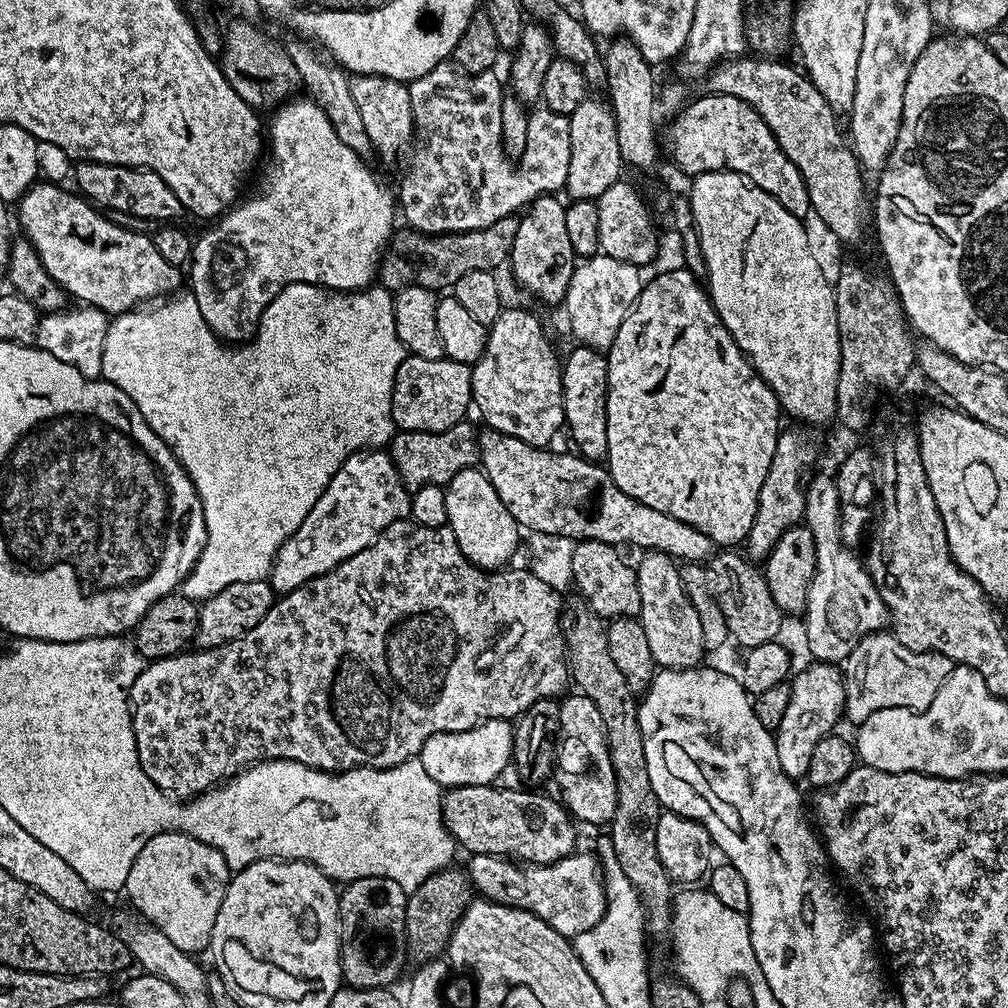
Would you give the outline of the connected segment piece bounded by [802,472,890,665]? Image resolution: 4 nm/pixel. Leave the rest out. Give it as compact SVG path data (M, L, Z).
M824 472L807 481L804 489L803 523L814 534L816 569L810 582L808 599L804 601L802 619L808 635L811 659L816 662L839 665L866 638L889 627L887 606L882 602L870 578L865 561L855 556L853 549L840 539L840 495L835 479Z

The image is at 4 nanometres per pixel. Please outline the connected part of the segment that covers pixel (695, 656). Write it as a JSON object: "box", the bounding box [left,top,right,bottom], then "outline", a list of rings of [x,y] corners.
{"box":[635,550,706,668],"outline":[[[648,550],[643,553],[640,564],[635,565],[640,599],[639,622],[646,630],[647,643],[653,662],[660,668],[695,668],[706,655],[702,642],[702,622],[698,610],[684,589],[680,568],[673,557],[664,552]]]}

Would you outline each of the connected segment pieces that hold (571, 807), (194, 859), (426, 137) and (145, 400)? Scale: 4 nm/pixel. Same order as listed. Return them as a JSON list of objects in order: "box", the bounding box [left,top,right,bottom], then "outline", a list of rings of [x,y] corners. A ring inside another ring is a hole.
[{"box":[554,694,618,825],"outline":[[[583,694],[575,695],[565,695],[560,700],[560,735],[554,780],[560,783],[559,799],[577,821],[607,825],[618,806],[618,794],[606,730],[602,726],[602,714],[598,714],[598,706],[594,706],[594,702],[590,702],[590,698]]]},{"box":[123,832,230,950],"outline":[[[163,832],[162,834],[149,836],[146,846],[142,846],[142,850],[138,850],[138,858],[134,858],[134,866],[130,866],[130,874],[126,878],[123,891],[125,893],[128,892],[129,902],[137,908],[133,909],[143,919],[147,920],[149,924],[158,926],[158,930],[162,930],[166,934],[166,938],[170,938],[174,942],[174,946],[185,950],[196,950],[192,948],[207,949],[212,942],[214,922],[218,918],[218,906],[222,906],[222,898],[226,898],[229,879],[230,870],[226,866],[226,858],[222,858],[222,854],[218,854],[218,850],[214,850],[214,846],[206,846],[206,842],[198,842],[198,838],[190,838],[190,834],[186,834],[185,832]]]},{"box":[398,62,570,236],"outline":[[[445,62],[408,84],[414,143],[410,148],[412,157],[408,160],[408,169],[400,180],[400,192],[398,188],[398,208],[409,229],[427,232],[430,236],[482,230],[498,222],[498,218],[519,213],[539,196],[559,193],[567,185],[570,174],[570,122],[567,116],[543,106],[537,107],[537,112],[533,111],[528,117],[526,150],[518,158],[520,165],[515,168],[512,165],[515,163],[504,152],[503,143],[493,139],[484,144],[484,104],[480,101],[480,92],[468,88],[467,82],[460,79],[464,79],[461,73]]]},{"box":[100,284,405,602],"outline":[[[287,284],[273,298],[270,306],[264,308],[262,318],[256,325],[255,336],[239,346],[229,346],[214,334],[214,330],[210,330],[210,326],[206,326],[206,318],[202,318],[202,310],[198,310],[198,302],[190,290],[177,291],[151,306],[140,306],[131,312],[111,317],[102,346],[100,376],[118,386],[118,390],[123,390],[133,400],[142,418],[146,418],[150,430],[154,430],[154,434],[158,434],[158,438],[162,438],[162,442],[170,446],[172,454],[179,458],[180,465],[198,490],[206,518],[204,549],[188,577],[181,583],[179,595],[203,602],[214,598],[218,590],[234,586],[234,582],[263,580],[271,573],[278,550],[290,539],[294,530],[302,526],[306,514],[314,510],[314,502],[322,498],[326,486],[330,486],[330,478],[338,474],[342,462],[361,450],[383,449],[396,435],[398,429],[392,417],[392,387],[405,355],[405,346],[394,326],[394,296],[383,286],[369,286],[359,292],[331,292],[328,286],[318,284]]]}]

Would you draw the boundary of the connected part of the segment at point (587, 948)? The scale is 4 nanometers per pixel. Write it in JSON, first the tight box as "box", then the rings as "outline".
{"box":[574,838,646,990],"outline":[[[604,838],[598,841],[594,852],[600,861],[604,878],[606,897],[604,916],[593,928],[574,938],[574,947],[578,958],[582,958],[582,966],[586,966],[590,978],[594,978],[598,990],[602,990],[602,976],[596,976],[596,974],[598,974],[598,968],[604,967],[602,962],[604,952],[606,950],[628,950],[628,948],[636,950],[636,946],[646,946],[646,905],[640,899],[640,893],[630,882],[630,878],[626,878],[626,874],[622,872],[622,866],[618,864],[611,839]]]}

